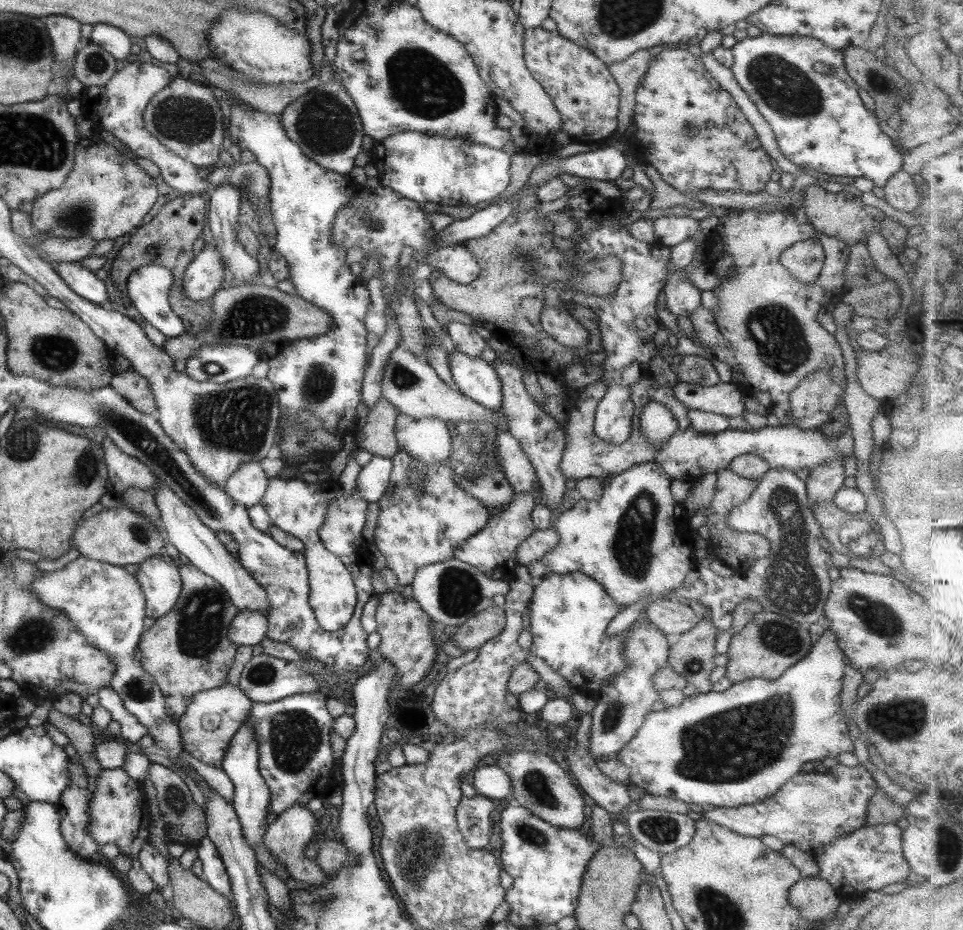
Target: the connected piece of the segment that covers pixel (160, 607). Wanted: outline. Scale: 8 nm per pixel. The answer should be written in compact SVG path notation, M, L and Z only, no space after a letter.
M161 553L145 560L134 574L145 598L145 614L149 618L159 618L167 614L181 593L178 566Z

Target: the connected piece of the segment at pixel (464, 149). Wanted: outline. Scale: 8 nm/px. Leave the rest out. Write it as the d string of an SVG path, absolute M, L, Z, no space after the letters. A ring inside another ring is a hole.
M405 131L374 141L369 157L377 170L378 185L413 202L436 202L445 206L474 206L479 202L491 205L503 197L509 184L509 156L502 150L489 148L484 144L469 142L465 138L445 138L421 132Z

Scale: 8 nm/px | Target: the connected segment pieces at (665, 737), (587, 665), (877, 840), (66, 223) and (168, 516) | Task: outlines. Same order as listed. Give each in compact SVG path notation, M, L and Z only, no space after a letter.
M823 623L824 630L820 636L816 636L809 649L809 654L805 658L801 658L793 666L789 666L785 672L781 673L779 678L775 680L763 678L745 679L741 682L731 684L726 690L721 692L709 691L705 694L695 692L690 697L685 696L683 701L677 707L665 707L661 711L649 711L645 715L641 728L637 730L633 738L618 750L614 755L620 760L629 771L628 782L634 784L637 788L643 788L645 793L650 795L658 795L666 798L681 800L685 805L696 804L701 806L714 806L724 808L736 808L737 806L751 805L761 802L765 797L775 794L780 786L783 786L789 778L793 778L801 772L801 764L803 762L813 762L813 760L821 760L822 758L835 758L841 752L852 752L853 744L847 733L844 714L841 713L840 707L840 690L842 689L843 678L843 652L838 647L835 633Z
M579 572L547 574L539 580L538 586L533 590L528 606L526 615L528 616L528 629L532 638L532 644L527 650L530 659L541 659L555 674L561 675L575 691L578 690L581 693L595 697L600 689L600 684L605 679L612 679L627 668L622 648L622 642L626 639L625 632L616 633L609 637L605 635L605 627L621 607L609 598L601 585L585 576L585 574Z
M899 823L863 826L849 834L843 834L827 846L821 846L818 850L815 850L813 858L815 858L819 867L816 877L827 881L843 900L859 898L865 892L869 892L869 890L871 892L882 890L883 886L888 884L909 881L912 879L911 872L902 853L901 835L902 828Z
M103 139L90 142L79 142L73 153L73 166L70 174L58 190L49 190L32 202L29 212L31 228L35 233L40 232L47 237L83 238L88 236L96 242L98 240L114 240L117 236L127 234L131 228L141 222L143 216L149 212L157 198L156 183L153 178L145 174L141 167L121 153Z
M158 480L156 490L153 492L154 503L159 509L159 518L163 524L163 534L166 536L166 543L172 545L175 550L183 555L189 561L188 564L195 566L196 570L209 576L214 582L217 582L221 589L225 591L231 605L241 611L261 612L267 617L269 602L265 598L265 590L261 588L247 574L243 566L239 564L238 558L231 556L225 546L217 540L213 530L209 530L205 524L201 523L199 518L176 494L173 494L169 487Z

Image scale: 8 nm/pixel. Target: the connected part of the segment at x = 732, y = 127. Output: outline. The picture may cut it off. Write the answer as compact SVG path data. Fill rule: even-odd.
M665 49L652 56L635 92L632 123L636 131L625 143L635 162L638 165L649 163L667 186L683 195L685 192L695 194L703 190L759 193L771 178L773 170L769 157L732 96L711 78L699 57L685 50Z

